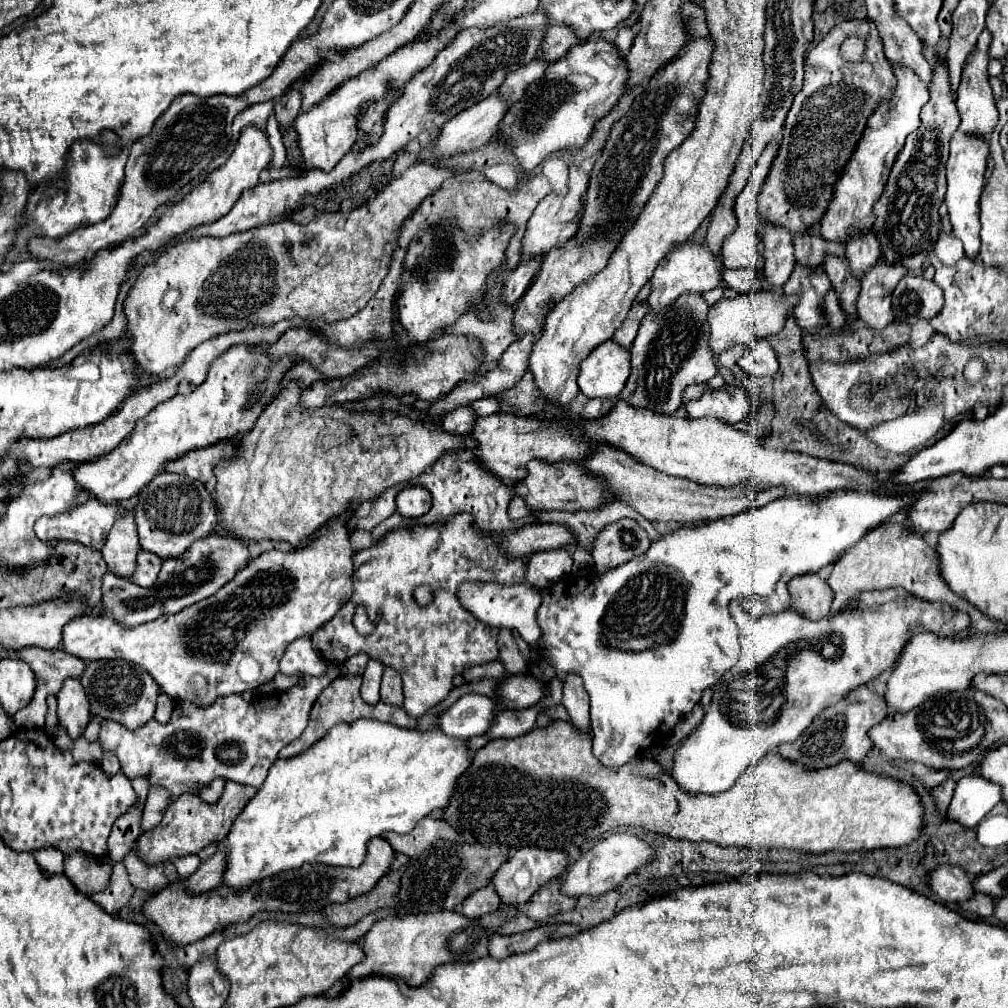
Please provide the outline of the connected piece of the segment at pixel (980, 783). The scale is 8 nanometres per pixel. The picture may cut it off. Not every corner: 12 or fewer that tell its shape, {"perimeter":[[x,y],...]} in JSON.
{"perimeter":[[978,772],[958,780],[948,814],[976,826],[1002,786]]}

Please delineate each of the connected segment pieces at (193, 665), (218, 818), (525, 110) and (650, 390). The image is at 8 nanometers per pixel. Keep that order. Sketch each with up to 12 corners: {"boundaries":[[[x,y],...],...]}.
{"boundaries":[[[350,520],[262,552],[210,598],[62,648],[208,706],[270,682],[352,596]],[[226,780],[206,804],[184,792],[138,838],[148,864],[198,854],[228,836],[256,788]],[[586,40],[510,106],[500,134],[526,174],[588,142],[628,82]],[[682,294],[632,342],[630,406],[674,414],[716,372],[710,306]]]}

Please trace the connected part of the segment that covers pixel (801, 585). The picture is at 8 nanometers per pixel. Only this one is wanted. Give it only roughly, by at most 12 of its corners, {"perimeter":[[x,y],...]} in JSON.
{"perimeter":[[818,574],[790,582],[792,608],[820,620],[834,592]]}

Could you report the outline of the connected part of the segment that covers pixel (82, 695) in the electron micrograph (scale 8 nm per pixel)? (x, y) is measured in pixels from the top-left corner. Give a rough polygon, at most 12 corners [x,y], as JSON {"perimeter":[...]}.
{"perimeter":[[78,678],[58,692],[58,722],[78,740],[90,702]]}

